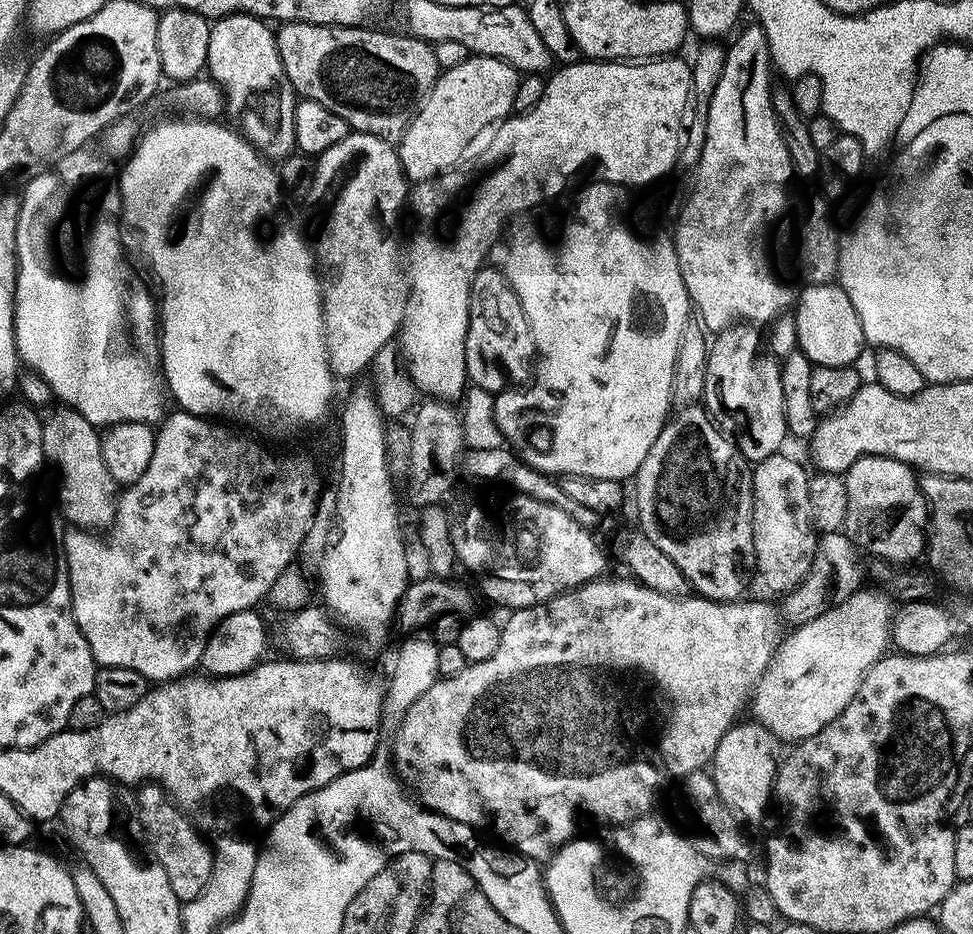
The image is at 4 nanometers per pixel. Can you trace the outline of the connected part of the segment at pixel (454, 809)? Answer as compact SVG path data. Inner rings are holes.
M597 578L587 580L585 584L579 584L577 588L571 588L570 591L562 593L561 596L550 598L544 604L535 604L529 608L517 608L511 613L512 616L508 621L503 621L500 630L500 645L498 650L494 650L494 654L490 654L490 658L486 658L486 662L474 662L469 664L467 668L462 669L460 673L453 676L446 676L434 682L434 686L430 686L430 690L426 690L426 694L422 694L422 698L418 698L418 702L414 702L414 706L410 706L410 710L404 715L403 722L400 727L395 729L394 736L396 741L392 744L391 763L394 765L394 771L402 781L405 789L423 807L430 812L436 812L440 816L445 816L451 820L457 820L460 824L470 824L477 830L485 830L484 828L493 828L502 839L505 845L511 846L519 855L525 858L531 858L536 862L544 862L551 857L569 840L577 839L580 828L580 820L597 820L603 826L619 826L621 824L629 824L631 820L637 820L639 816L651 813L653 811L652 803L656 800L656 795L660 792L660 787L664 784L664 772L668 776L680 776L687 778L691 772L701 771L705 766L711 765L714 750L718 750L718 742L722 742L722 738L728 733L728 729L737 723L740 711L745 711L746 705L752 699L752 693L756 690L756 684L762 678L762 674L770 666L772 655L776 653L776 649L780 647L782 639L782 631L780 632L780 624L782 625L782 612L779 607L776 608L772 604L767 604L764 598L741 598L731 602L723 600L708 600L705 596L689 594L686 596L667 596L666 594L658 594L658 590L650 590L646 585L637 582L635 579L628 580L608 580L609 578Z

